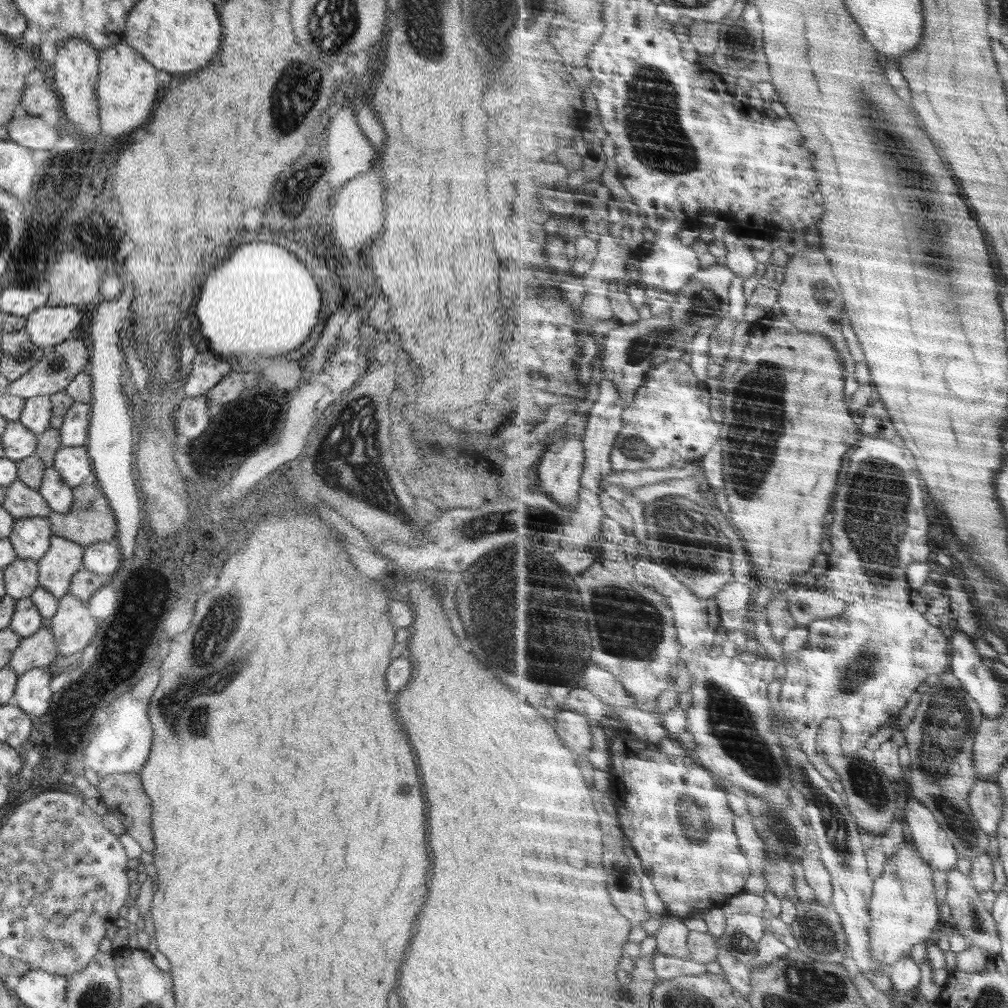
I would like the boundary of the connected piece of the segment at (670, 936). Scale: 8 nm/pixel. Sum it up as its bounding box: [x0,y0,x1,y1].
[657,914,692,959]

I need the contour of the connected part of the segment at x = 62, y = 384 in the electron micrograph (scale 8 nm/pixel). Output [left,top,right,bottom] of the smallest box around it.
[7,340,88,399]

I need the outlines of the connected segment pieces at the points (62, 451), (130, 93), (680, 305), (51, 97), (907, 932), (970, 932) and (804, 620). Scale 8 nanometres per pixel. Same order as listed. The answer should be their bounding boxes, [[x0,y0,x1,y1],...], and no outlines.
[[53,446,94,487],[97,41,158,138],[604,265,737,405],[22,77,62,124],[871,841,943,970],[947,867,1003,957],[790,586,846,627]]

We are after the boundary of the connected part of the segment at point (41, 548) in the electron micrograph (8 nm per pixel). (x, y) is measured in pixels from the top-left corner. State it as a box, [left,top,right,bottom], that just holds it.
[9,517,52,561]

